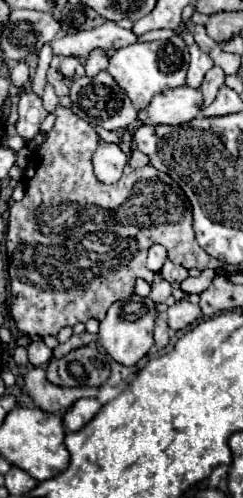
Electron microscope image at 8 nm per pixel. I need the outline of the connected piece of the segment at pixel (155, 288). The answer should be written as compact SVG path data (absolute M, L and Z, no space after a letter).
M162 279L160 283L154 283L154 285L152 285L150 299L152 299L154 303L164 303L166 297L170 297L170 293L172 293L172 285Z

